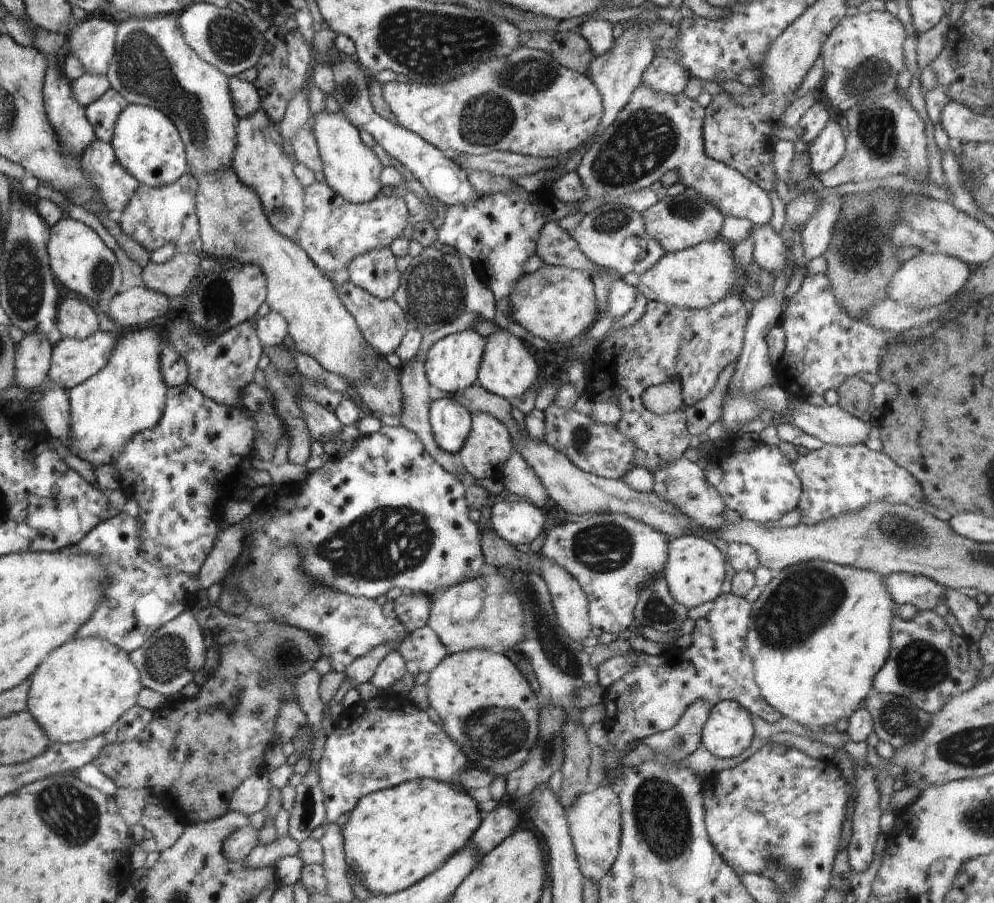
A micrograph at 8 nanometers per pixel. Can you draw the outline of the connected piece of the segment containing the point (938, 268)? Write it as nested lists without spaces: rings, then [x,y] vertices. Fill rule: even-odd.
[[[920,252],[910,260],[903,262],[901,268],[890,279],[887,297],[893,301],[923,311],[937,307],[954,297],[967,283],[970,276],[969,264],[956,257],[945,254],[926,254]]]

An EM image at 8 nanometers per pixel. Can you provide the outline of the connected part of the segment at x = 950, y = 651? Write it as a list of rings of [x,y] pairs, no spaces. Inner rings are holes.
[[[894,610],[889,658],[873,678],[873,688],[907,698],[928,714],[937,713],[946,701],[977,683],[978,672],[969,661],[969,645],[967,638],[959,639],[934,611],[918,610],[913,619],[905,621]]]

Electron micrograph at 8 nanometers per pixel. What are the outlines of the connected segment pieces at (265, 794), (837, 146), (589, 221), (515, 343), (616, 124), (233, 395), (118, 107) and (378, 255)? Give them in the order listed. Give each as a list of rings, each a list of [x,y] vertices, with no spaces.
[[[265,770],[245,778],[231,796],[230,810],[243,812],[247,816],[262,811],[267,805],[271,786],[269,773]]]
[[[830,119],[807,151],[811,172],[819,175],[836,166],[844,156],[845,140],[842,127]]]
[[[606,203],[585,214],[568,234],[588,260],[596,266],[614,268],[621,278],[630,272],[644,274],[664,253],[660,243],[645,231],[641,213],[618,203]]]
[[[506,329],[492,333],[486,338],[476,384],[512,403],[516,397],[521,397],[522,393],[536,385],[538,380],[538,364],[532,353],[527,343]]]
[[[640,83],[618,114],[618,118],[604,130],[580,160],[577,173],[587,188],[587,197],[615,199],[632,191],[649,189],[667,170],[676,170],[679,182],[718,207],[724,216],[748,219],[758,226],[768,225],[772,218],[768,193],[735,168],[706,156],[703,145],[704,117],[705,108],[683,92],[679,95],[657,93]]]
[[[248,321],[224,331],[212,340],[196,332],[190,322],[176,322],[166,337],[167,345],[186,360],[188,376],[186,384],[192,385],[205,397],[228,407],[241,407],[239,396],[244,385],[253,379],[263,346],[258,340],[255,324]]]
[[[110,87],[98,100],[86,107],[87,118],[94,126],[96,140],[105,143],[113,140],[117,118],[127,106],[123,94]]]
[[[390,247],[367,250],[350,261],[349,280],[376,298],[392,299],[401,281],[396,258]]]

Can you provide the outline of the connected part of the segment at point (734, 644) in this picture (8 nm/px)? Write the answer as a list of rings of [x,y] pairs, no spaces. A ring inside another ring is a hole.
[[[721,593],[713,601],[714,608],[709,614],[695,621],[692,644],[679,659],[670,658],[667,652],[659,655],[636,652],[637,659],[633,669],[600,693],[599,699],[606,708],[606,736],[613,746],[612,752],[627,752],[629,747],[626,746],[633,740],[644,740],[650,734],[670,730],[680,720],[685,710],[697,700],[705,700],[712,706],[722,701],[736,701],[750,714],[760,716],[766,722],[780,720],[781,714],[768,705],[760,694],[755,681],[753,662],[745,647],[751,603],[746,601],[745,597],[737,597],[732,593]]]

